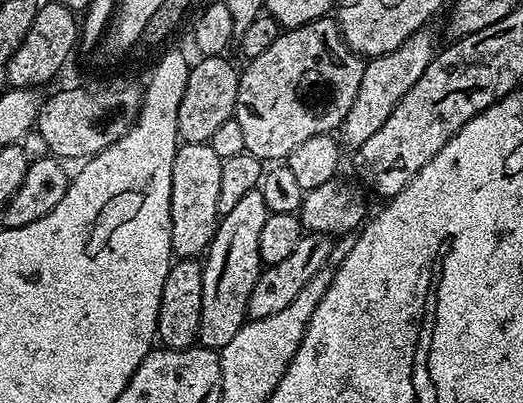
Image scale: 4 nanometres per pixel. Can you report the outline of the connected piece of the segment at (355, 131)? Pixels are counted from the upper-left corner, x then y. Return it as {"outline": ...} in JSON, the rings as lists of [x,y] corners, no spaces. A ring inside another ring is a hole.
{"outline":[[[421,29],[415,31],[410,37],[406,37],[406,41],[402,45],[398,45],[398,49],[385,55],[369,58],[365,62],[362,85],[358,85],[358,93],[354,97],[354,103],[350,105],[350,111],[346,113],[342,124],[342,132],[344,131],[342,143],[345,148],[355,149],[362,146],[369,137],[374,137],[374,133],[378,133],[378,129],[382,129],[386,117],[390,117],[390,113],[394,113],[394,109],[402,101],[402,97],[406,97],[406,93],[410,93],[410,89],[414,89],[418,77],[422,77],[422,73],[426,73],[432,56],[437,54],[437,51],[438,46],[436,47],[435,37],[428,32],[428,29]]]}

